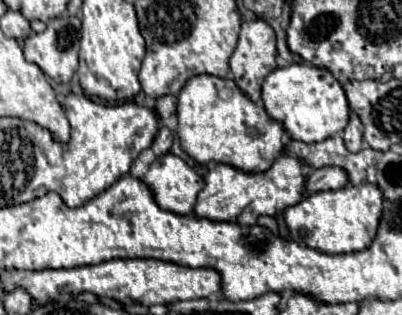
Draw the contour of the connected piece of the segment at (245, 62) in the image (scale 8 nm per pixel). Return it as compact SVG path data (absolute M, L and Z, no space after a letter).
M254 20L254 22L242 22L242 30L240 30L240 40L238 46L230 58L230 70L234 74L234 82L238 84L238 88L254 102L260 100L260 90L262 90L262 82L264 78L276 70L276 34L270 28L268 22L264 20Z

